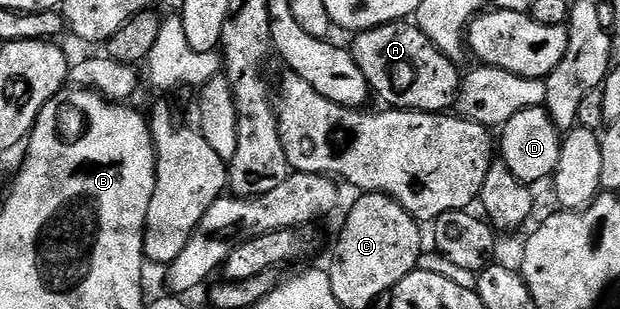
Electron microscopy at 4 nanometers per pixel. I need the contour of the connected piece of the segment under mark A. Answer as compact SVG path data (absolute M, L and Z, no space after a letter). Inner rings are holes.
M406 20L390 21L387 25L378 25L372 29L364 29L354 34L355 42L349 45L351 58L361 67L361 75L371 84L372 94L380 97L384 106L392 109L413 109L421 113L447 113L456 104L461 72L454 60L445 56L424 33L419 26Z

